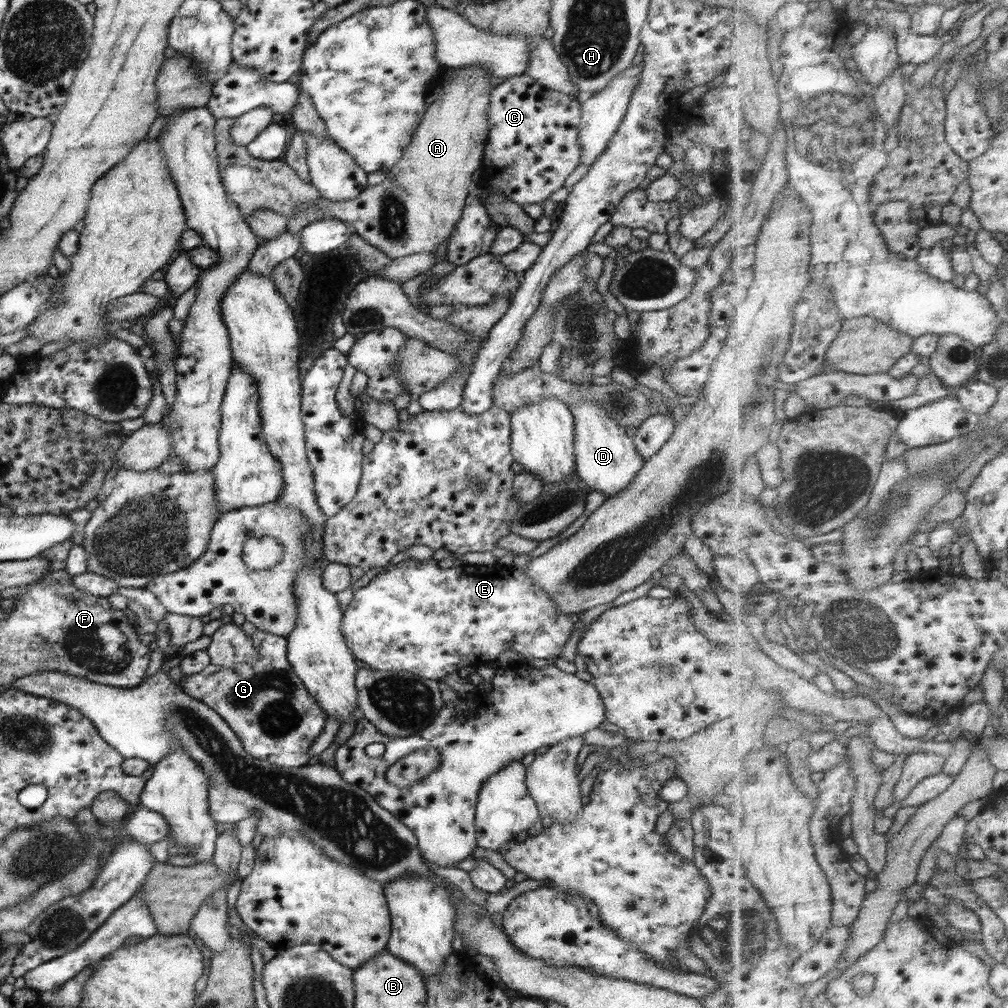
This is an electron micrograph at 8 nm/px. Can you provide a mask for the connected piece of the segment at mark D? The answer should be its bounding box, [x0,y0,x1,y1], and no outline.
[570,398,645,497]

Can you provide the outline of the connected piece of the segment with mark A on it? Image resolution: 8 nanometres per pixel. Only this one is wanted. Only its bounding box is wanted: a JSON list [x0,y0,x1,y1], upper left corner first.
[287,66,494,259]

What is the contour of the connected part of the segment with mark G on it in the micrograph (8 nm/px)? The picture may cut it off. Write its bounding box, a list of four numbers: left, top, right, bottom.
[180,629,327,768]

